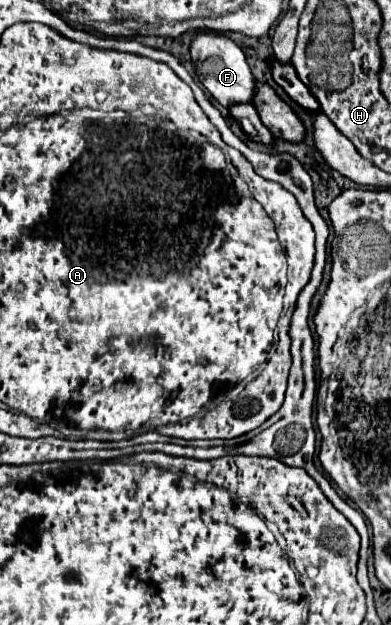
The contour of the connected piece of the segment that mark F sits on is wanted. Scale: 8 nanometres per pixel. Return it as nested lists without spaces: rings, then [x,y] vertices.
[[[197,32],[191,40],[189,52],[191,52],[191,62],[195,66],[199,82],[209,90],[209,94],[219,104],[231,106],[239,102],[251,102],[255,78],[245,62],[243,50],[231,38],[217,32]]]

